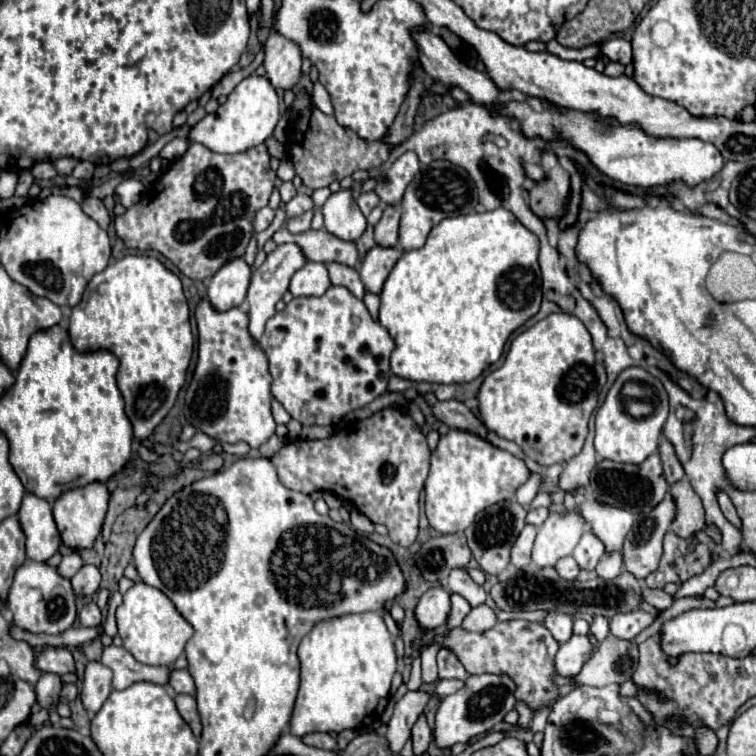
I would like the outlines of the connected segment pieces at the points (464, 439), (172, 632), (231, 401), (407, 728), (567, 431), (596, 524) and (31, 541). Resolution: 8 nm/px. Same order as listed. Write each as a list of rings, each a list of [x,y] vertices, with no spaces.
[[[449,429],[431,451],[431,467],[425,481],[425,515],[429,525],[443,535],[465,531],[479,511],[499,501],[515,499],[515,491],[529,479],[529,473],[525,461],[509,451],[491,445],[475,433]]]
[[[135,583],[125,595],[123,605],[117,609],[117,629],[123,647],[145,665],[171,665],[183,653],[185,643],[193,635],[193,627],[181,617],[171,599],[155,587]]]
[[[203,299],[197,307],[195,319],[201,333],[201,347],[185,395],[185,417],[195,429],[217,441],[245,441],[257,449],[275,433],[275,421],[271,415],[271,375],[267,369],[267,357],[247,331],[249,317],[241,309],[229,309],[225,313],[215,311],[211,303]]]
[[[407,691],[401,701],[397,701],[393,715],[387,723],[387,743],[393,753],[399,753],[411,735],[411,727],[427,705],[429,695],[423,691]]]
[[[553,313],[517,335],[509,347],[505,363],[487,375],[477,395],[481,419],[487,429],[495,431],[503,439],[517,443],[529,459],[535,459],[545,467],[553,463],[565,463],[581,451],[587,437],[589,417],[597,407],[599,393],[605,383],[605,367],[597,359],[591,335],[585,325],[575,315]]]
[[[585,501],[577,505],[583,517],[591,523],[591,531],[605,543],[607,551],[621,551],[623,539],[633,525],[633,515],[625,509],[599,505],[595,501]]]
[[[27,493],[19,509],[19,521],[27,537],[29,559],[47,561],[51,555],[57,553],[61,545],[61,535],[57,531],[49,501]]]

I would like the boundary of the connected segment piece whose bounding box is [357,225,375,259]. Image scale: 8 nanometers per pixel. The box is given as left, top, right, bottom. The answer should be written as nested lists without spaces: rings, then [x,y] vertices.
[[[369,225],[367,227],[367,231],[363,233],[363,237],[357,241],[357,251],[359,251],[359,259],[363,259],[363,255],[373,247],[375,243],[373,243],[373,227]]]

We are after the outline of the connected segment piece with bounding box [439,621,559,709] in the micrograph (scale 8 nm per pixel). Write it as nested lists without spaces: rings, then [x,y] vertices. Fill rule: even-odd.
[[[505,621],[497,623],[493,629],[485,633],[469,633],[461,627],[455,627],[445,635],[439,647],[453,651],[469,675],[507,673],[517,683],[515,697],[527,701],[531,709],[545,707],[549,701],[557,697],[557,685],[553,685],[551,677],[555,675],[553,657],[559,649],[559,643],[539,623]]]

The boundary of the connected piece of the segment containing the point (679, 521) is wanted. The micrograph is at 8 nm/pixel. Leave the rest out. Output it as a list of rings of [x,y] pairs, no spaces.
[[[681,479],[681,481],[673,483],[669,493],[677,505],[677,513],[671,523],[671,531],[681,537],[691,537],[695,531],[705,529],[703,505],[701,505],[701,499],[697,497],[697,493],[693,491],[693,487],[689,485],[689,481]]]

